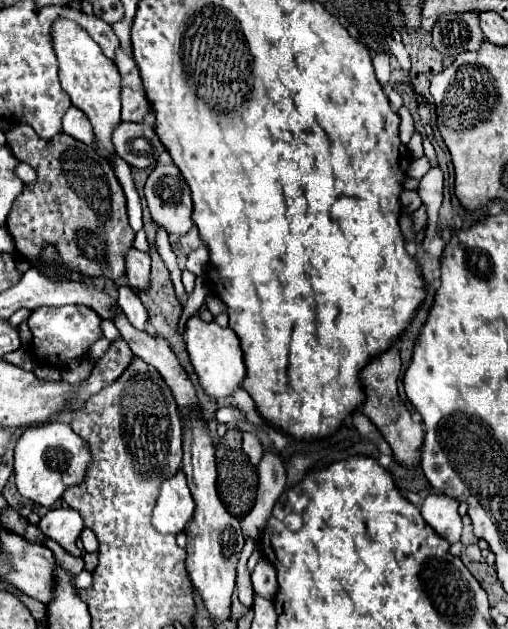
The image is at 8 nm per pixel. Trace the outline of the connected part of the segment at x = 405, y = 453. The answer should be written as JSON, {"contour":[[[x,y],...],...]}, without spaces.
{"contour":[[[389,348],[375,360],[371,360],[363,372],[361,382],[365,384],[365,404],[361,406],[361,412],[377,426],[377,430],[383,434],[387,444],[393,450],[393,458],[405,466],[405,468],[417,468],[421,464],[421,444],[423,444],[423,426],[419,422],[413,422],[409,410],[405,408],[403,400],[397,392],[397,378],[401,372],[401,358],[397,348]]]}

